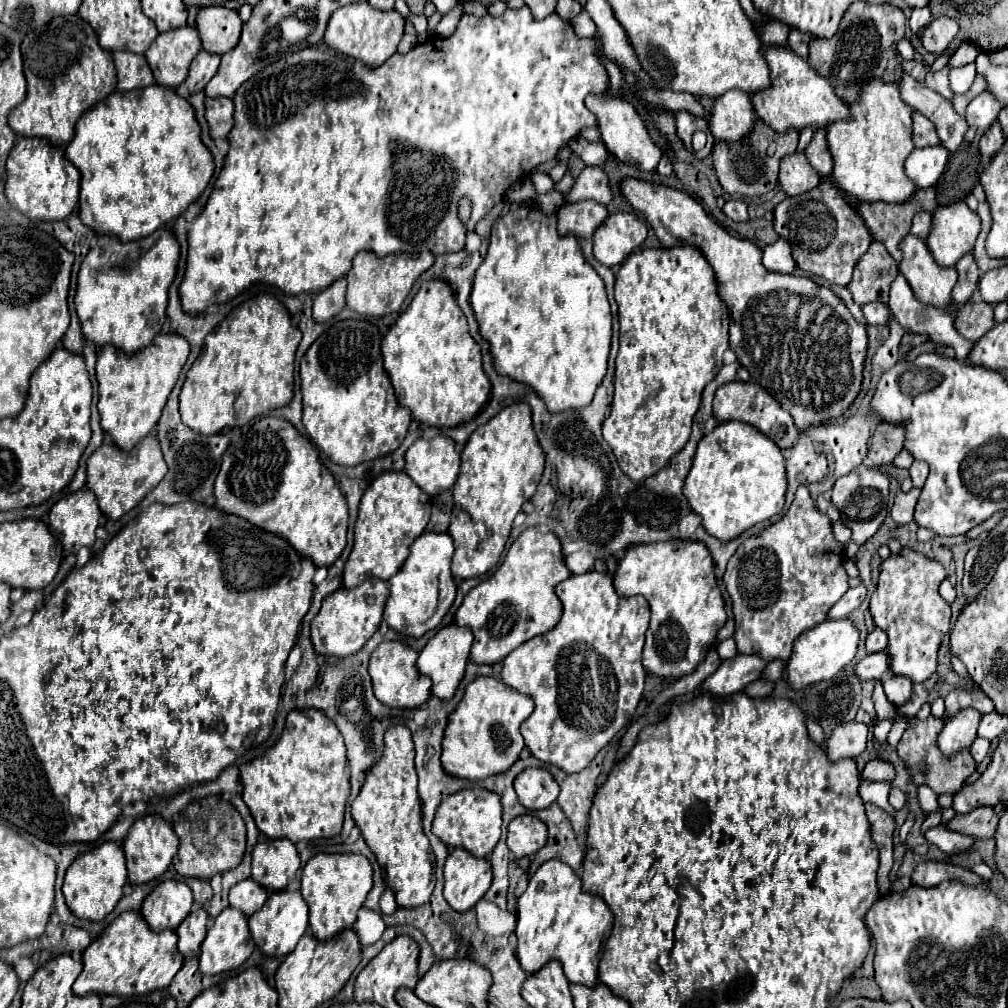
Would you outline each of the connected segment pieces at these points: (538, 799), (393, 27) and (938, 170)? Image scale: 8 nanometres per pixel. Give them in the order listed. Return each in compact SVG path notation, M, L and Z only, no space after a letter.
M526 768L514 780L514 790L518 800L528 810L542 810L548 808L558 798L558 784L554 776L544 768Z
M356 2L342 6L334 12L334 16L328 22L324 42L342 54L362 60L366 66L380 66L396 52L396 46L404 36L404 24L406 20L396 10L382 12L372 8L368 2Z
M944 146L916 148L906 160L906 176L918 188L934 186L948 164L948 150Z

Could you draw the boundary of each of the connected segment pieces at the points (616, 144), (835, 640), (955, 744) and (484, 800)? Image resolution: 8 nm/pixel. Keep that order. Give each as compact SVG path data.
M604 94L604 96L588 96L586 104L596 114L602 142L606 144L610 154L614 154L620 162L630 164L642 172L656 172L658 162L662 158L662 152L648 136L644 122L640 120L640 116L636 114L636 110L630 102L626 102L622 98L612 98L610 94Z
M850 618L842 620L826 620L824 624L818 624L816 628L810 628L796 640L794 652L786 664L786 680L792 688L804 688L808 684L816 684L820 680L830 680L836 676L844 666L852 664L858 652L860 644L860 632L856 624Z
M966 708L960 710L954 716L944 716L942 722L942 730L938 734L938 748L946 758L956 756L962 750L970 750L974 740L976 740L976 730L978 730L978 722L980 722L982 714L976 712L974 708Z
M472 788L472 790L460 790L442 800L434 816L432 832L446 846L454 846L454 848L458 846L472 852L478 858L486 858L494 850L496 842L500 840L500 826L502 826L500 796L486 788Z

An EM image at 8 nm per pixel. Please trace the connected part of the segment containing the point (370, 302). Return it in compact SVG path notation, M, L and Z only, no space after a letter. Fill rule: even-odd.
M362 250L352 264L352 270L348 272L348 292L346 302L348 308L352 308L358 314L366 316L384 316L398 312L406 296L410 294L416 278L426 272L434 264L434 256L430 252L422 254L390 254L386 258L378 258L374 252Z

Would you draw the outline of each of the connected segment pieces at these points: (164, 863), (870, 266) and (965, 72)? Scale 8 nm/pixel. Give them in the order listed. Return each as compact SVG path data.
M150 814L150 816L138 818L132 824L122 848L126 854L130 884L146 884L146 882L162 876L168 870L168 866L170 866L170 862L178 850L178 836L174 834L172 824L168 820L164 820L158 814Z
M874 240L872 248L868 248L868 252L860 258L860 264L856 264L848 290L852 292L854 302L860 306L870 302L886 304L888 290L896 274L898 266L894 258L888 254L884 244Z
M966 64L962 68L952 68L950 70L950 86L954 94L966 94L976 78L976 66Z

